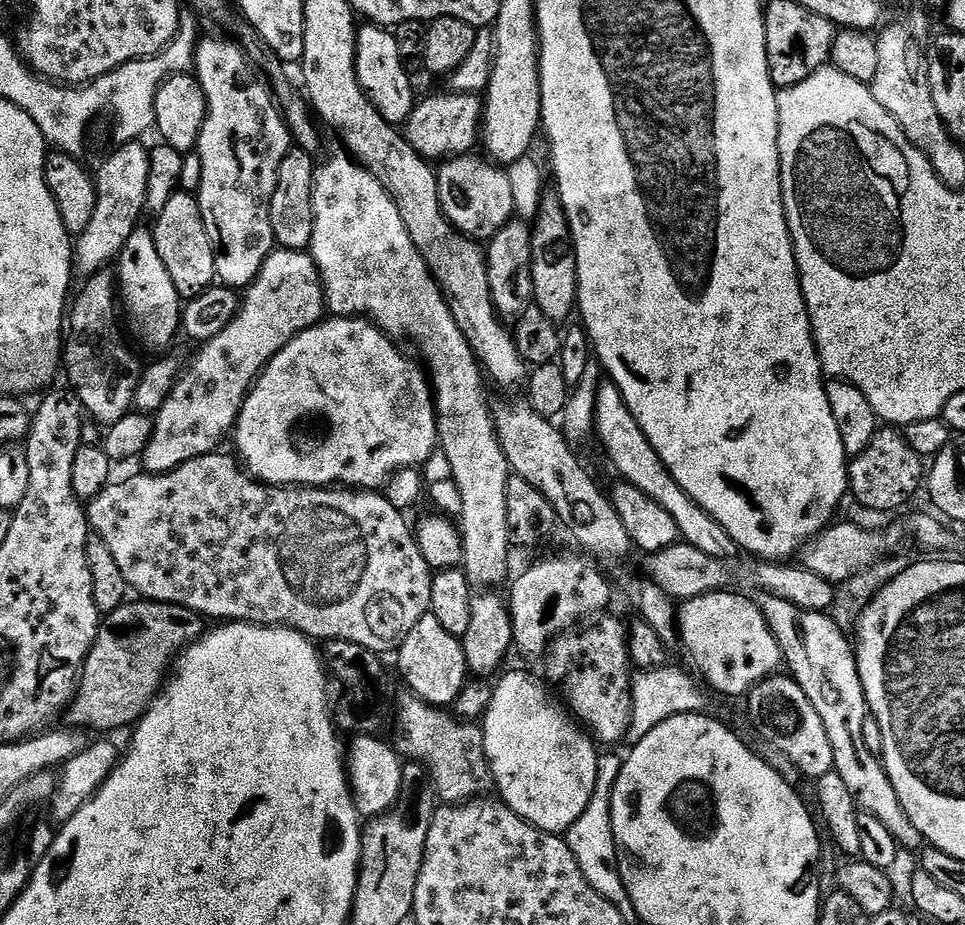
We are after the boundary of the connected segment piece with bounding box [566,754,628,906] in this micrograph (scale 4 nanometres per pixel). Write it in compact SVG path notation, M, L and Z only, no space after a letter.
M606 754L600 756L598 776L594 794L590 798L590 806L586 806L582 818L578 818L578 822L574 822L574 826L569 828L566 833L568 846L586 878L586 882L590 882L590 886L594 886L594 890L598 890L598 894L602 894L602 898L606 898L617 906L623 905L628 898L628 891L624 889L624 883L616 869L616 843L610 818L612 791L614 782L620 773L621 763L621 757L606 756Z

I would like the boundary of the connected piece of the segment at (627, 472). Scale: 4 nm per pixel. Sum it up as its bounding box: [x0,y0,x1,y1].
[593,382,738,562]

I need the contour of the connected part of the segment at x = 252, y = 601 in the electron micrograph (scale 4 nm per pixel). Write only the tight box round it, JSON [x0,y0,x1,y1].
[86,451,433,654]

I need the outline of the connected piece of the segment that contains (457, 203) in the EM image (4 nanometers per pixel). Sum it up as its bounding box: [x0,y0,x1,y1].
[436,154,516,242]

